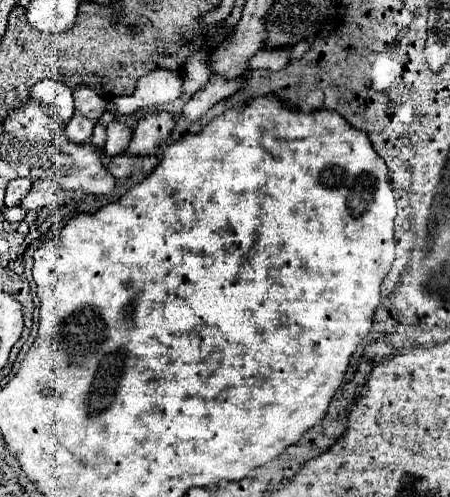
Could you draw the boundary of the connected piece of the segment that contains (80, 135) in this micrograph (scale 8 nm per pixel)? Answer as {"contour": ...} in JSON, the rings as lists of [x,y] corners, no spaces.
{"contour":[[[75,112],[73,118],[67,122],[67,138],[71,138],[71,142],[75,142],[75,144],[83,144],[91,138],[93,126],[95,126],[93,120]]]}

